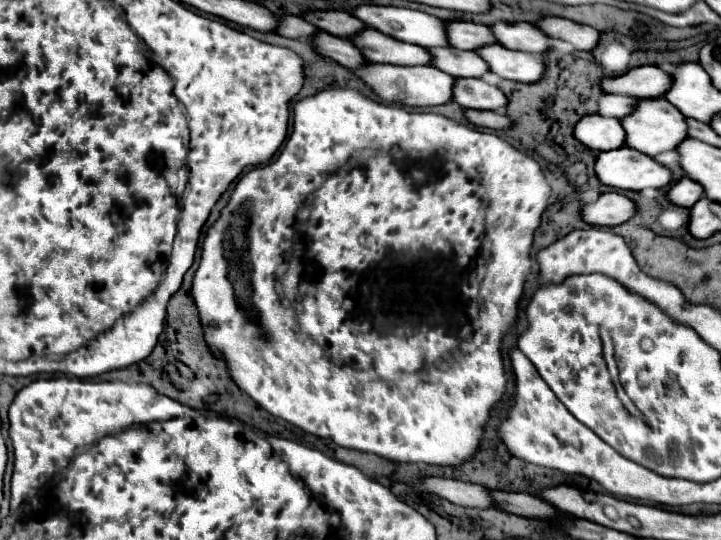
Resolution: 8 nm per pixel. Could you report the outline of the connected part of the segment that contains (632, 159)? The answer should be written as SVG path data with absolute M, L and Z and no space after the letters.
M629 146L597 154L595 172L603 184L619 190L639 192L645 188L665 188L673 182L669 168Z

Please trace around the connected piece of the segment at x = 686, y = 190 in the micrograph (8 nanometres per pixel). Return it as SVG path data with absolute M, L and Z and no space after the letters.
M689 178L679 180L669 190L669 200L673 204L685 206L685 208L691 208L691 204L695 204L701 196L703 196L703 186L699 186L699 182L693 182Z

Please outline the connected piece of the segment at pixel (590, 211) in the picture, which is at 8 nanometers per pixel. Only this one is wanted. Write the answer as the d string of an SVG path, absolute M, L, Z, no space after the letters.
M617 192L601 194L597 202L583 204L583 220L593 226L617 226L637 216L637 204Z

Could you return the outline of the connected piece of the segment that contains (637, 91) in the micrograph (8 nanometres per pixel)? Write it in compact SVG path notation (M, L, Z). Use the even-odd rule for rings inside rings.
M639 66L617 78L603 78L603 90L609 94L643 98L663 98L671 88L671 74L663 72L657 66Z

